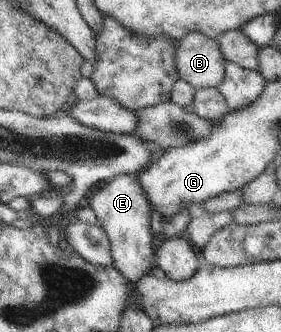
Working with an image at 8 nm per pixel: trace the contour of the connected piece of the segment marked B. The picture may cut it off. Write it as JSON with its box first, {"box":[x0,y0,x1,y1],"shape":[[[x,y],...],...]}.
{"box":[174,33,226,89],"shape":[[[189,33],[177,44],[174,63],[181,80],[196,89],[218,89],[225,77],[226,60],[218,39]]]}

